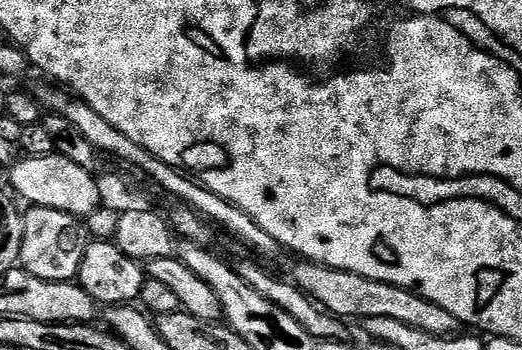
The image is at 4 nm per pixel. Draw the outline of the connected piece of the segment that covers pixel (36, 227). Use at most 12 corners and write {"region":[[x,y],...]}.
{"region":[[68,212],[23,213],[19,267],[51,284],[75,281],[85,225]]}

